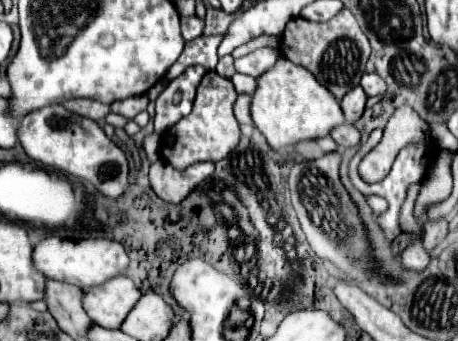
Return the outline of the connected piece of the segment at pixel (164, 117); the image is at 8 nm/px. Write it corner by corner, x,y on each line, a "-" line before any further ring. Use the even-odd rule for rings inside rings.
190,66
178,78
170,80
164,92
156,100
156,116
154,128
158,134
172,128
178,120
182,120
192,110
192,102
196,96
196,88
206,74
204,66

